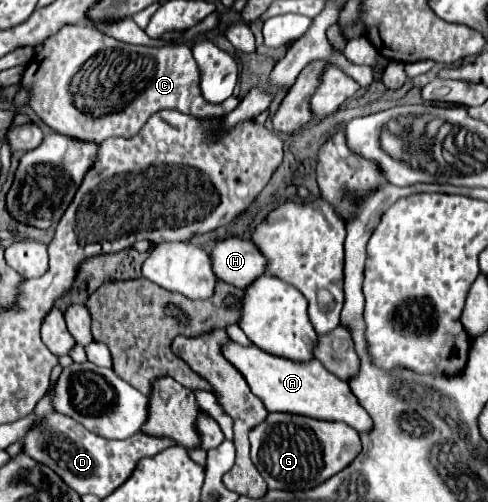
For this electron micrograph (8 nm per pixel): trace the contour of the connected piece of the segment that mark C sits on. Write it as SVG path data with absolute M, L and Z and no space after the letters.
M80 24L80 26L64 26L60 34L54 34L48 38L48 42L42 44L42 50L30 60L24 80L24 86L32 90L30 108L36 112L36 116L54 132L76 138L80 142L104 142L112 136L132 138L144 122L166 108L192 114L198 118L208 116L226 116L238 106L238 97L231 96L221 104L210 104L202 98L200 92L200 70L192 58L192 52L188 44L176 42L166 46L132 46L122 44L114 38L108 38L106 34L100 34L96 28Z

